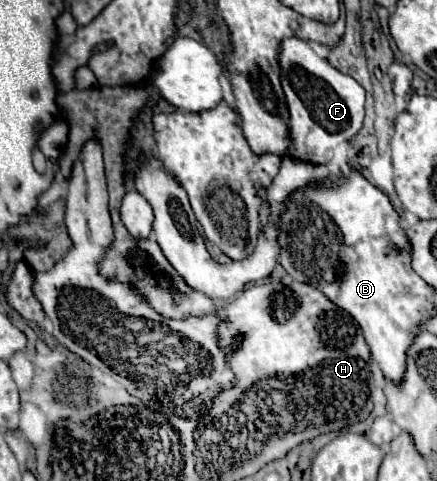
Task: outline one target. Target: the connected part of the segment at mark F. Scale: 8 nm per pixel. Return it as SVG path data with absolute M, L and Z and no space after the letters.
M287 37L281 41L279 67L281 87L289 109L287 139L291 145L285 155L305 163L323 165L331 161L339 143L351 139L361 129L365 91L353 77L337 71L325 59L317 57L315 51L299 37Z

